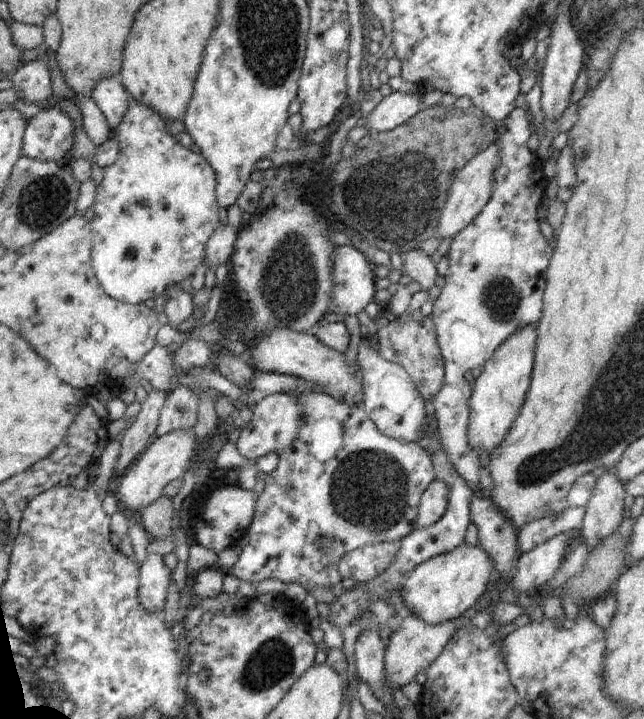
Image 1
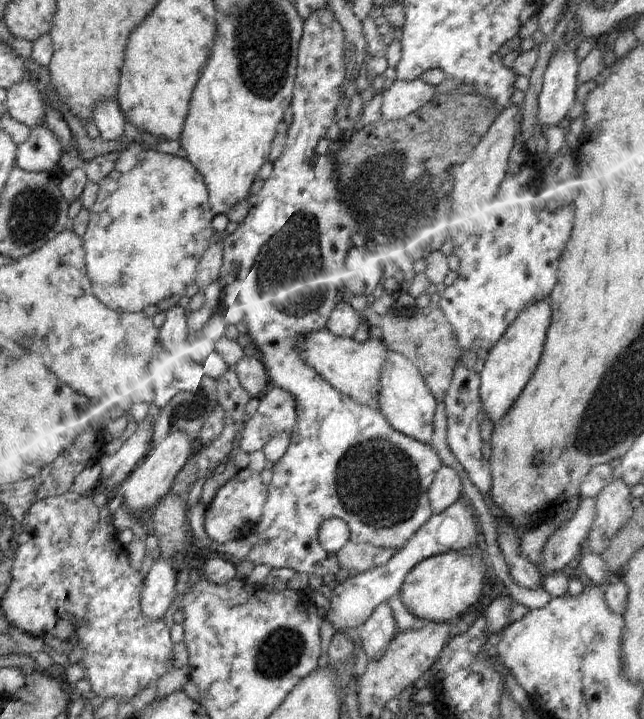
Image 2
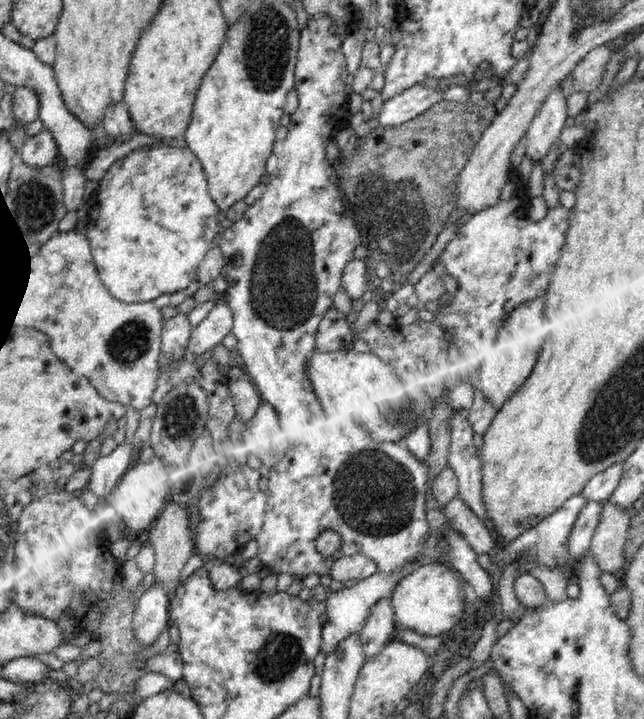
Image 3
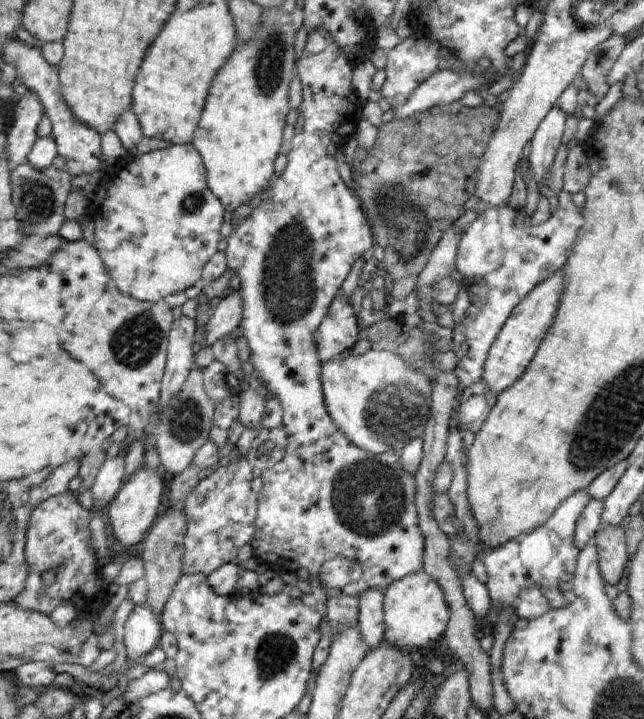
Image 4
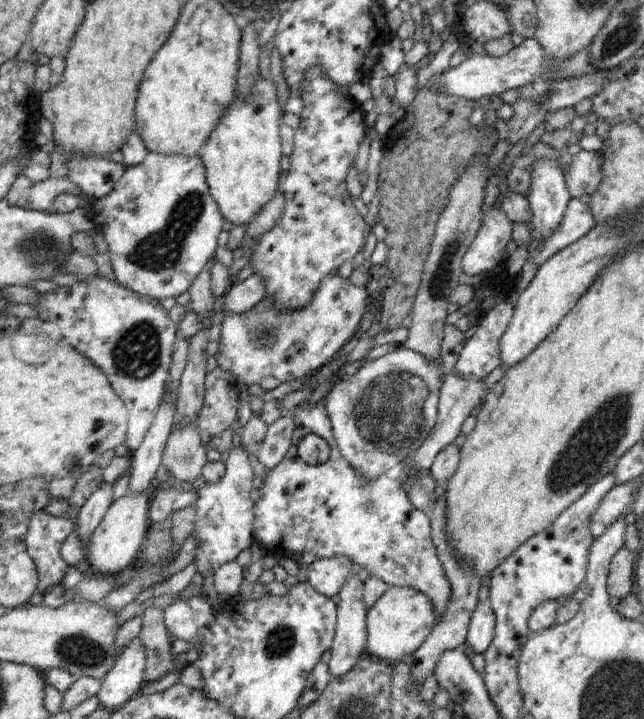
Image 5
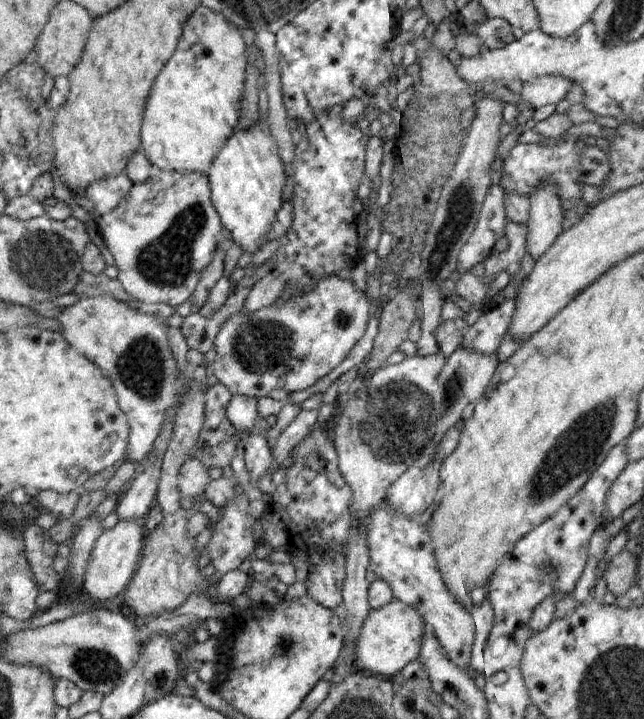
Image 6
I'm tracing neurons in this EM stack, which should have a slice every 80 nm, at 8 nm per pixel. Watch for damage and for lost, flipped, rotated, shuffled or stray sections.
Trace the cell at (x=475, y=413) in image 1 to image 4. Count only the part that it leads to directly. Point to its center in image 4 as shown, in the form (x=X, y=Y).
(x=517, y=343)

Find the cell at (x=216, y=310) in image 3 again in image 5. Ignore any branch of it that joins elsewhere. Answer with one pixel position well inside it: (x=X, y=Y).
(x=244, y=295)

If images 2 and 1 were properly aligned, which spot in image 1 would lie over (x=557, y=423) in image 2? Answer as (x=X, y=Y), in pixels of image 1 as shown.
(x=549, y=433)

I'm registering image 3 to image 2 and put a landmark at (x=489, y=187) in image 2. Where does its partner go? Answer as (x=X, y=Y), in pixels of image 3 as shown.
(x=482, y=196)

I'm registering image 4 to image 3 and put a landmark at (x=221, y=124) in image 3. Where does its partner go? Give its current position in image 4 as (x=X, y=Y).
(x=227, y=121)

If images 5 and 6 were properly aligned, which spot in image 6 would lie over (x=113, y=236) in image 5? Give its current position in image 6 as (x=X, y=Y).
(x=115, y=246)

